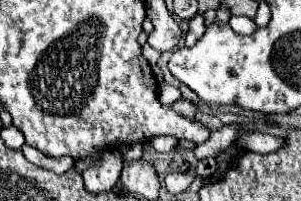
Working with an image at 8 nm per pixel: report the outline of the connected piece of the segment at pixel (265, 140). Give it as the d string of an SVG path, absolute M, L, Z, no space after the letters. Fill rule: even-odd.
M249 133L243 135L235 141L235 145L239 149L247 149L253 153L271 153L271 151L279 151L285 145L283 137L273 137L267 133Z

